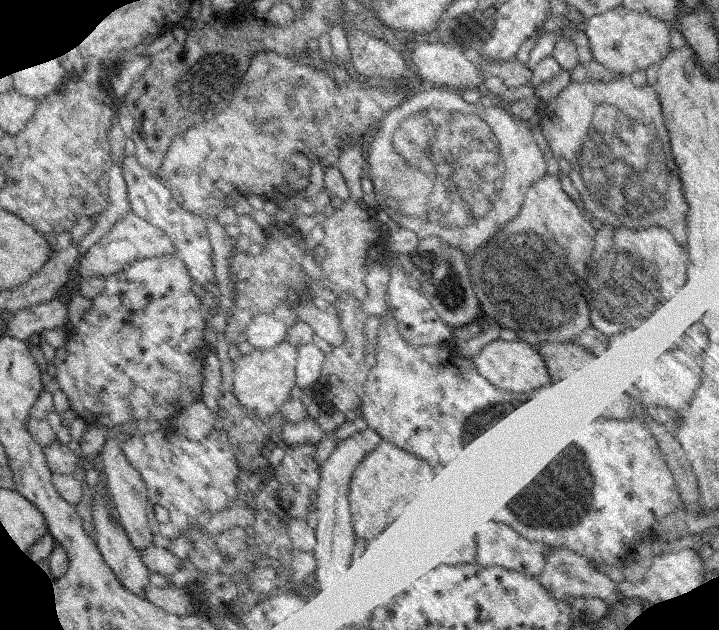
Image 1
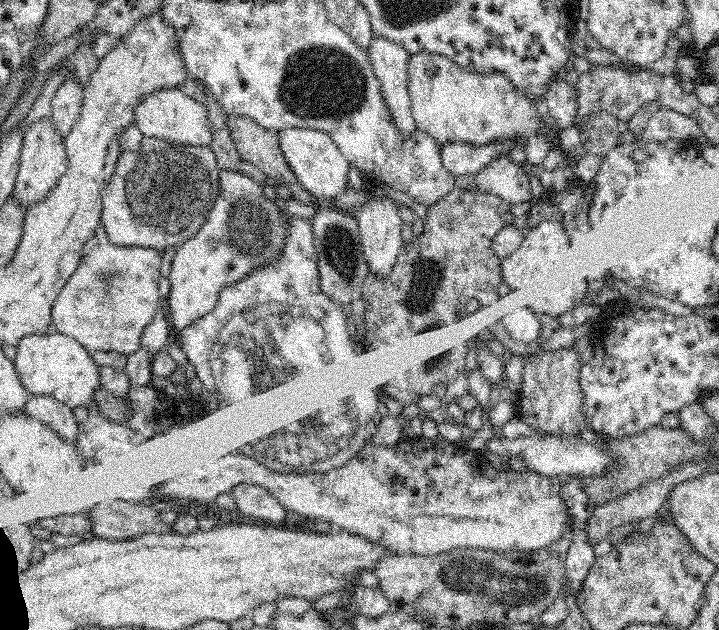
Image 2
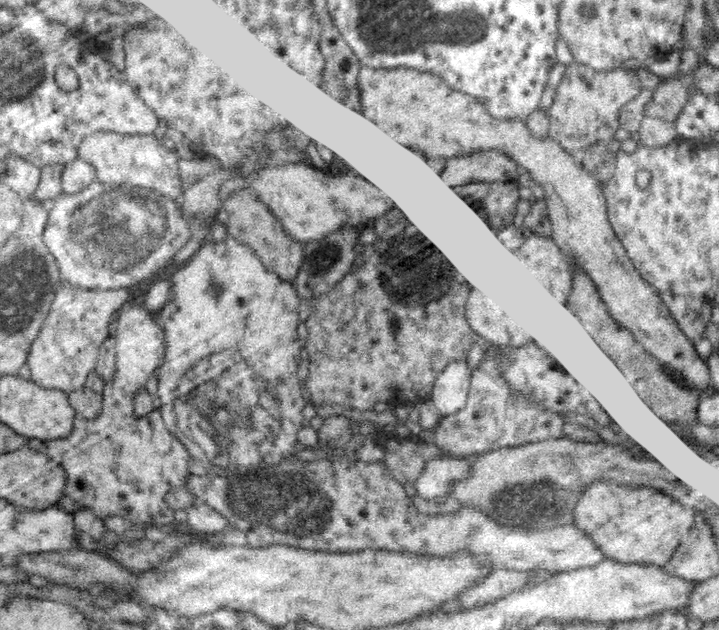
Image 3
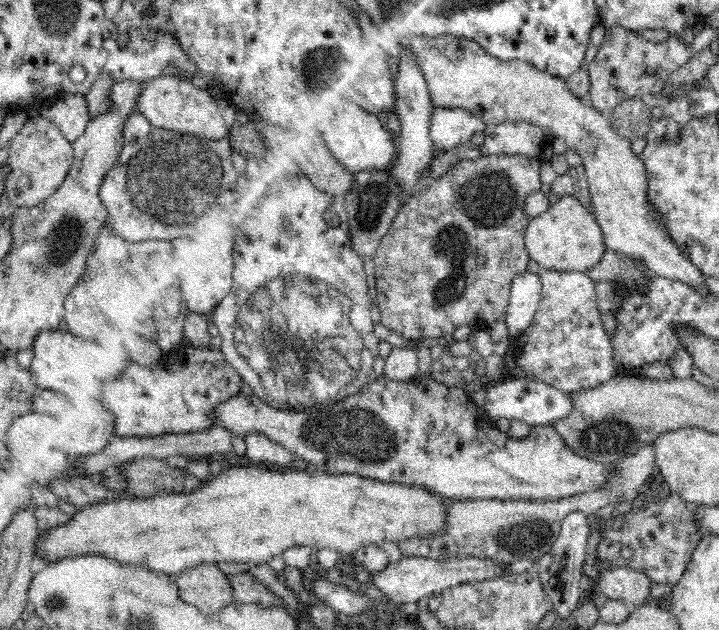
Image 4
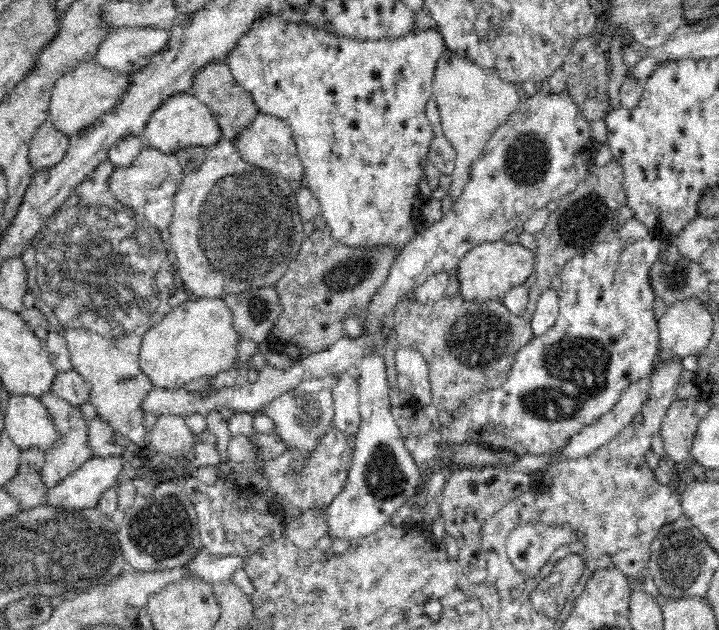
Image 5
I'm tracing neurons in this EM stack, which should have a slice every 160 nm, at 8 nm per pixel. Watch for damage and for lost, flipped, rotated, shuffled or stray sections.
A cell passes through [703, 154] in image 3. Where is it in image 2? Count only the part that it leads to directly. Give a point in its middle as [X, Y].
[664, 250]

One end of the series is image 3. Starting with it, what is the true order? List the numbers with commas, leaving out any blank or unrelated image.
3, 4, 2, 1, 5

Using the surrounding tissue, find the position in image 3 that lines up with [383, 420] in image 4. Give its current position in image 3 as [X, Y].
[309, 492]

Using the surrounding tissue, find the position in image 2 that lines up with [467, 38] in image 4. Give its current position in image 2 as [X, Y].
[439, 59]

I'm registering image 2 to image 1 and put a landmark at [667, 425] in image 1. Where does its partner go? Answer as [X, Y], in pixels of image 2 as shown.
[192, 74]

